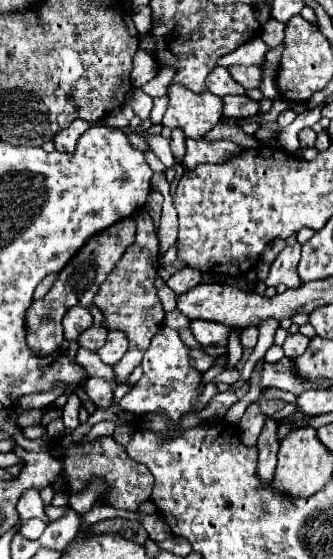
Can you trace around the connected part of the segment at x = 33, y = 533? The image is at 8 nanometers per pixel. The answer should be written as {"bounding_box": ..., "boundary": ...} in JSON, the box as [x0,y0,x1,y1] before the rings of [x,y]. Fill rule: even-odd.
{"bounding_box":[19,519,45,539],"boundary":[[[33,519],[33,521],[23,521],[21,529],[19,529],[27,539],[39,539],[41,533],[45,531],[45,523],[39,521],[39,519]]]}

